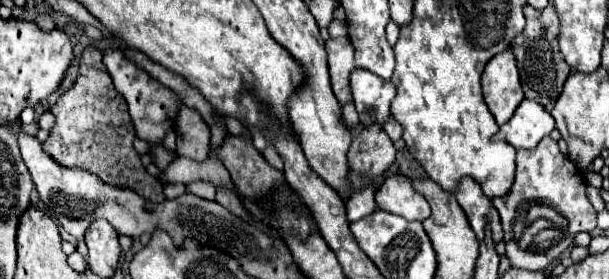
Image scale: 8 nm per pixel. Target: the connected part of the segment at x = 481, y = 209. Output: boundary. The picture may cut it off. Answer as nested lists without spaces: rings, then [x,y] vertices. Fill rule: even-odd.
[[[461,178],[459,190],[455,192],[455,196],[461,208],[465,210],[469,224],[477,234],[477,240],[483,240],[483,230],[489,224],[493,230],[493,242],[499,244],[503,240],[501,220],[491,200],[481,192],[481,186],[473,178]]]

